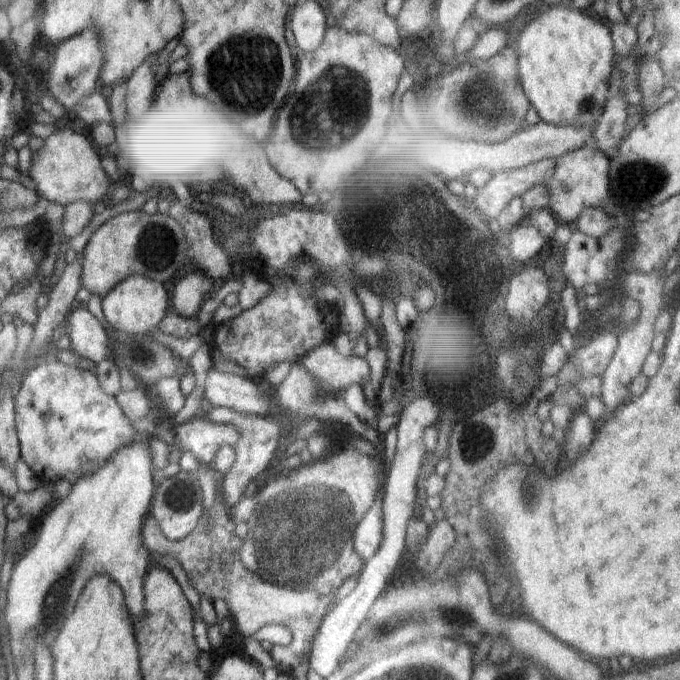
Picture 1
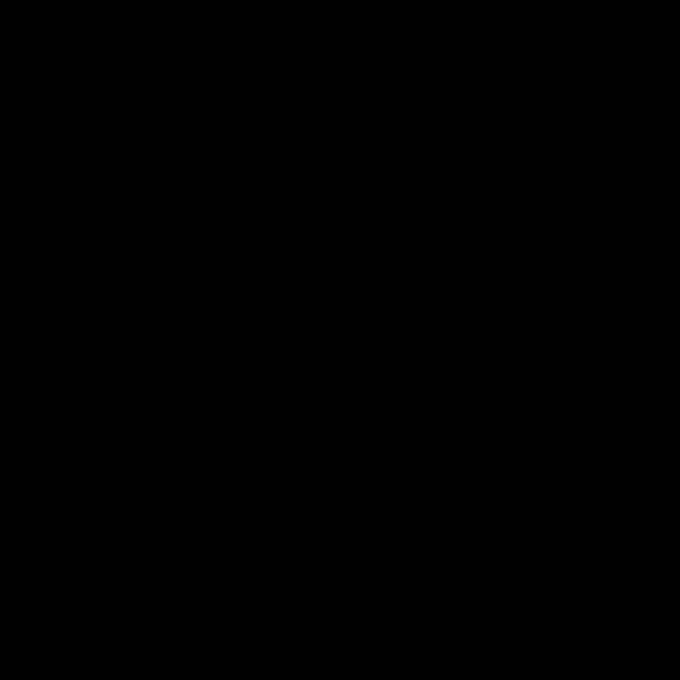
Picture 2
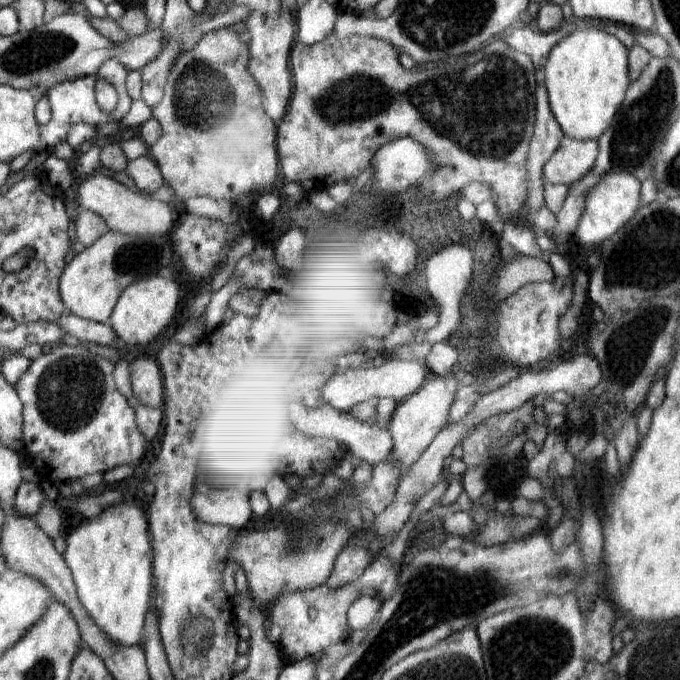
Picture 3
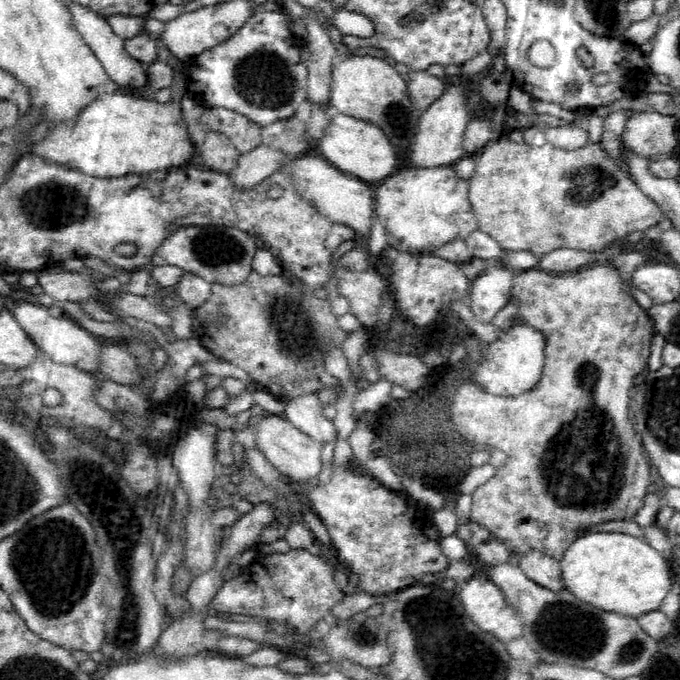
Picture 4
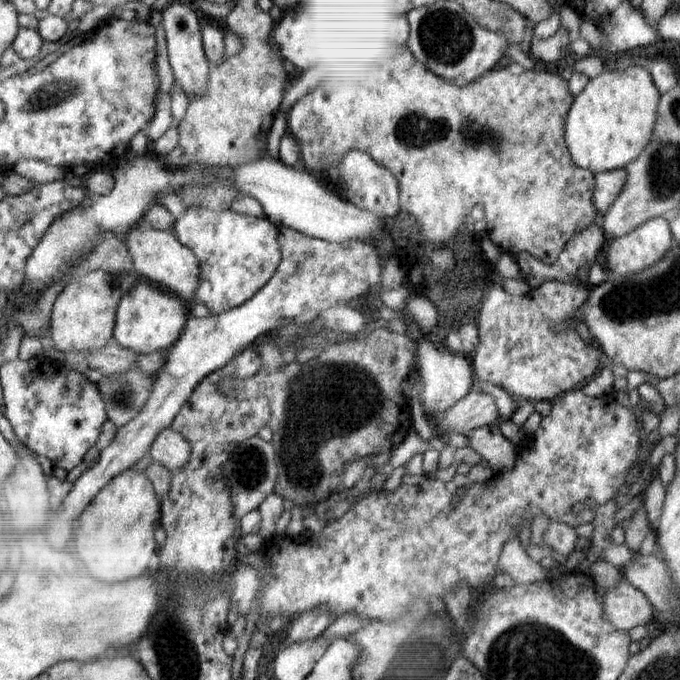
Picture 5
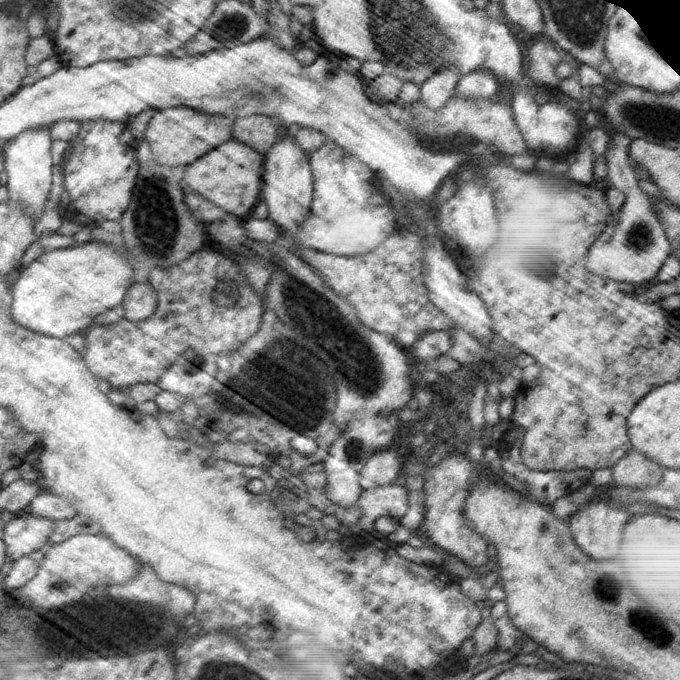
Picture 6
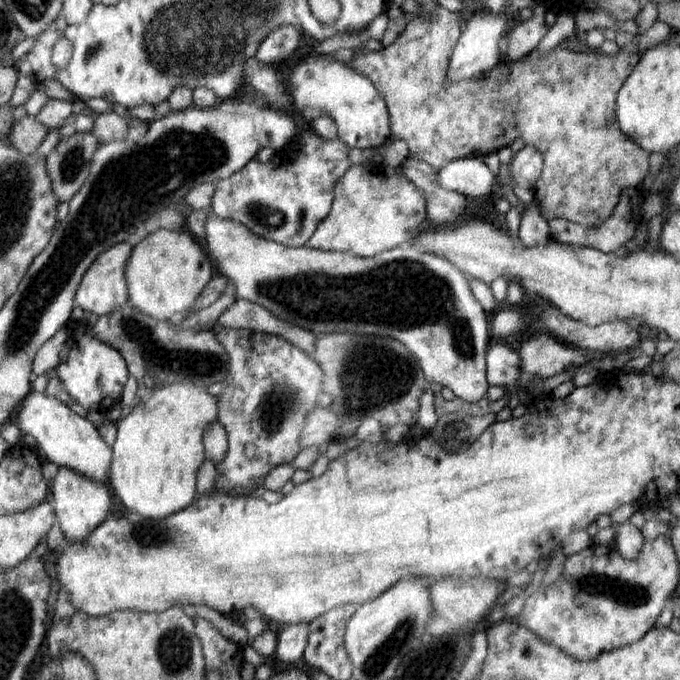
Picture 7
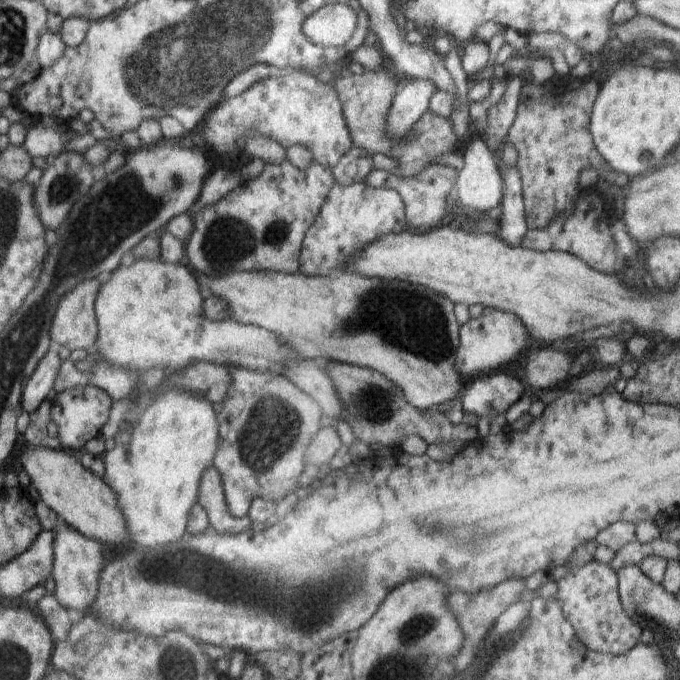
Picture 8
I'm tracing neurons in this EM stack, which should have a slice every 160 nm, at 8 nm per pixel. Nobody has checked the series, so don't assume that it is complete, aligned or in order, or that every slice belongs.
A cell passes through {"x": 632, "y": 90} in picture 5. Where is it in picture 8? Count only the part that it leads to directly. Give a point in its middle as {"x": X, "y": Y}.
{"x": 642, "y": 114}

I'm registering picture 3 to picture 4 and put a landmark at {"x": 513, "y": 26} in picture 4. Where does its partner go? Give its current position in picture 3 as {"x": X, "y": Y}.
{"x": 42, "y": 140}

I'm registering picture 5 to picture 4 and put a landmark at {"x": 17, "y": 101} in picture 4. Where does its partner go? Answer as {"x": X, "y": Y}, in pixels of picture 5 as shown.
{"x": 63, "y": 655}

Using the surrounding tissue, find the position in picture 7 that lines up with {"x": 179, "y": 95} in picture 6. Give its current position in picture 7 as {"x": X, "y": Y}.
{"x": 75, "y": 254}

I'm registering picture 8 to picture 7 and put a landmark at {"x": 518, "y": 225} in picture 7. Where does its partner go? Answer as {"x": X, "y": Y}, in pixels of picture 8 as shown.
{"x": 490, "y": 240}

